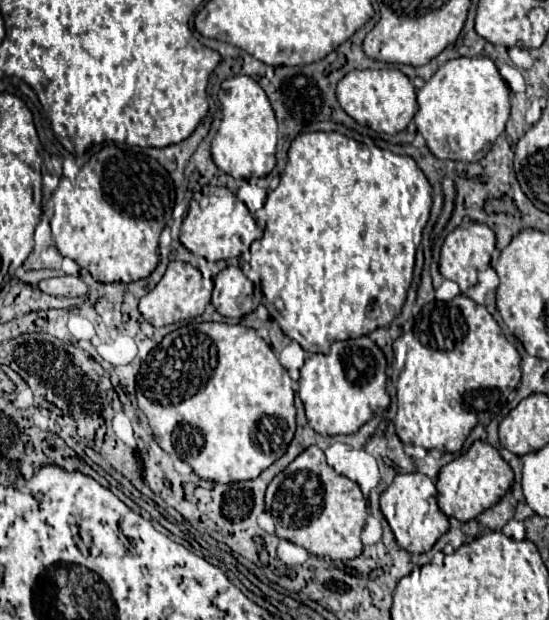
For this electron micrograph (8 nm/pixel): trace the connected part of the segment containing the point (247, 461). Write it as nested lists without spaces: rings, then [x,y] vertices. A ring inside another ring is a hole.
[[[189,322],[185,326],[181,326],[179,330],[167,334],[161,344],[157,348],[153,348],[149,352],[149,356],[145,358],[145,362],[141,364],[139,376],[137,376],[137,406],[143,410],[143,414],[147,416],[151,430],[155,434],[157,444],[171,456],[177,456],[181,460],[185,460],[197,476],[205,478],[205,480],[213,480],[213,482],[241,482],[241,480],[253,480],[257,478],[265,468],[269,468],[277,458],[281,458],[289,446],[289,442],[293,440],[295,434],[295,404],[293,404],[293,380],[289,378],[287,370],[279,364],[275,352],[263,342],[263,338],[257,336],[257,332],[253,328],[245,328],[245,326],[231,326],[231,324],[223,324],[223,322]]]

